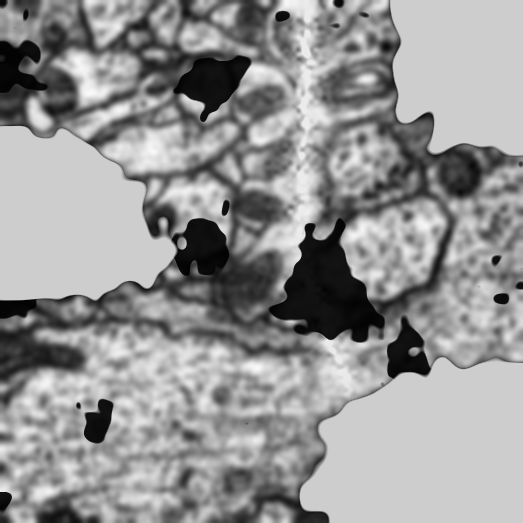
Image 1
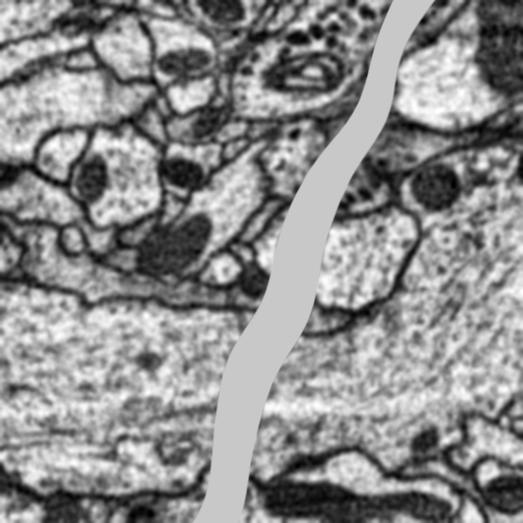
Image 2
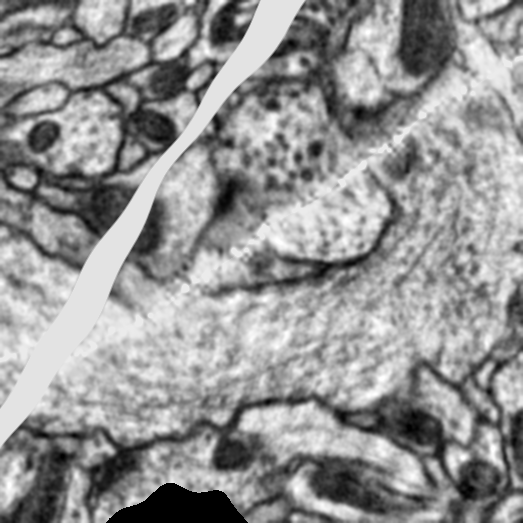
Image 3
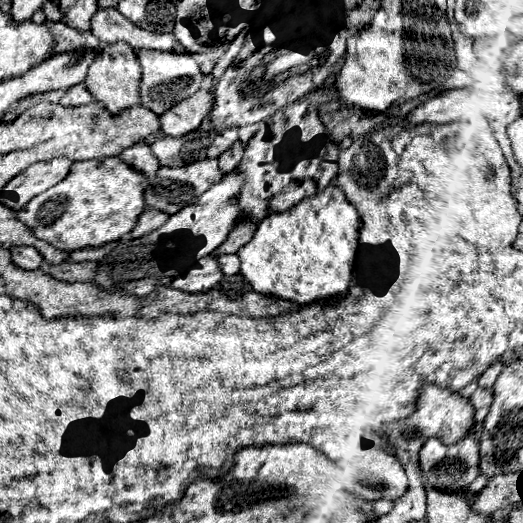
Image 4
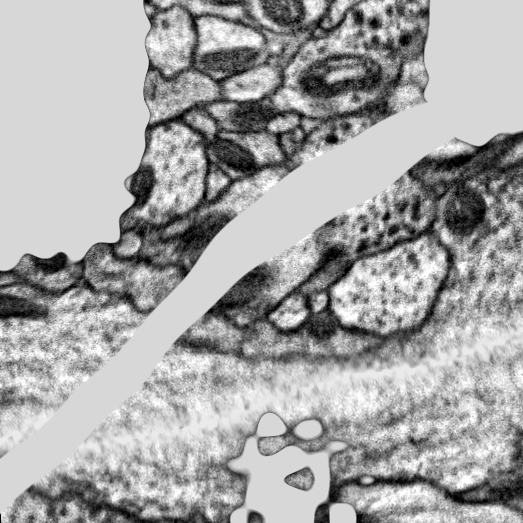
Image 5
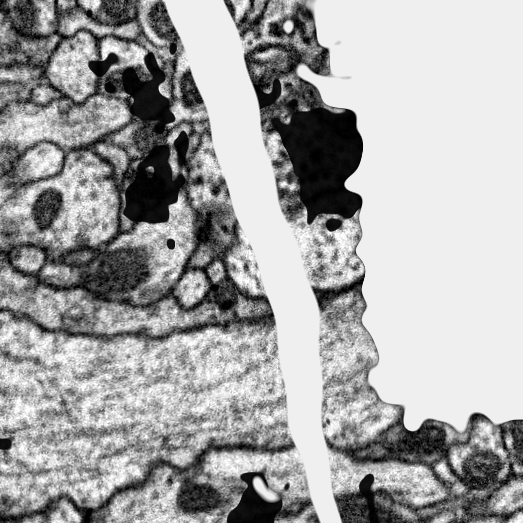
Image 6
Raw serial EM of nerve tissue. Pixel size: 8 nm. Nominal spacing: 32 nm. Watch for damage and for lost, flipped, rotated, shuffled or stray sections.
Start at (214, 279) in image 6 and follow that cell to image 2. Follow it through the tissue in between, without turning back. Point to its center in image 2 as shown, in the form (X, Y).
(246, 253)

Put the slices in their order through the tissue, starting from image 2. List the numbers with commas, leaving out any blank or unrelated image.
2, 1, 4, 5, 3, 6

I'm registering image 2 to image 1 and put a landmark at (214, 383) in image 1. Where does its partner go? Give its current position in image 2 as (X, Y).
(137, 350)

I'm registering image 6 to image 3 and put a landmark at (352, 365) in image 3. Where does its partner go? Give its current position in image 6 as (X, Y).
(354, 404)

